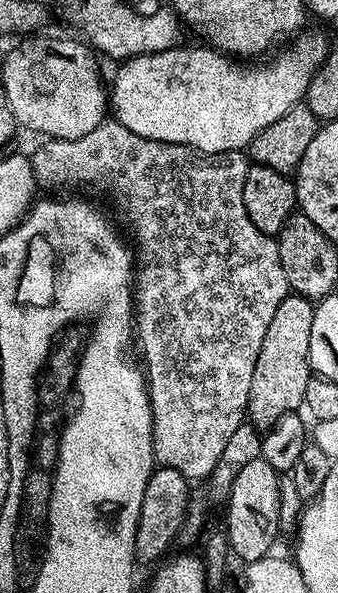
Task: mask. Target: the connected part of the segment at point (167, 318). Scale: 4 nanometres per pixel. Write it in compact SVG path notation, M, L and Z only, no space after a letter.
M114 118L75 141L47 139L42 143L30 156L35 181L87 180L103 184L134 231L136 340L140 348L142 344L141 359L150 391L154 458L161 467L180 470L188 482L205 481L220 454L224 454L228 437L244 423L260 342L264 342L276 306L288 294L277 239L256 230L248 210L244 210L247 157L241 151L203 154L185 144L140 138Z

